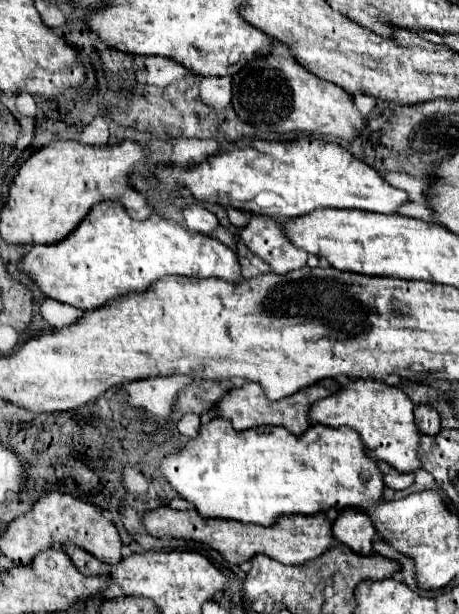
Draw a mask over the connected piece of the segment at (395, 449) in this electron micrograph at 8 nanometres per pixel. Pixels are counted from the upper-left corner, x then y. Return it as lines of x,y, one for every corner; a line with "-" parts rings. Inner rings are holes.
355,380
343,386
337,394
317,400
311,406
311,422
319,422
331,428
349,426
353,428
365,446
365,452
375,458
391,464
399,472
415,472
423,468
419,462
419,438
421,432
415,426
413,416
415,404
411,398
397,386
387,386
381,380

